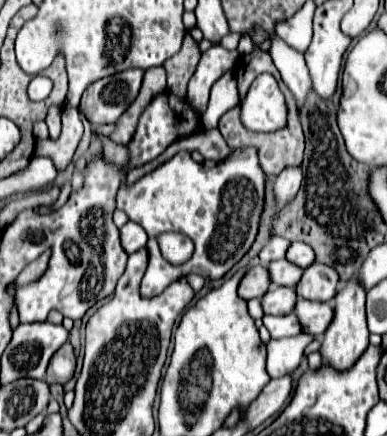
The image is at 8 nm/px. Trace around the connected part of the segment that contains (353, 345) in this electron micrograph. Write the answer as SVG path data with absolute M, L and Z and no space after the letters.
M352 276L346 284L344 290L340 290L334 300L332 300L332 306L334 306L334 318L330 322L330 326L326 328L326 334L322 338L322 348L320 348L320 354L322 358L326 360L326 364L334 366L336 370L348 370L356 358L362 354L362 350L366 350L366 346L370 344L368 342L368 328L366 328L366 310L364 310L364 302L366 302L366 290L356 276Z

